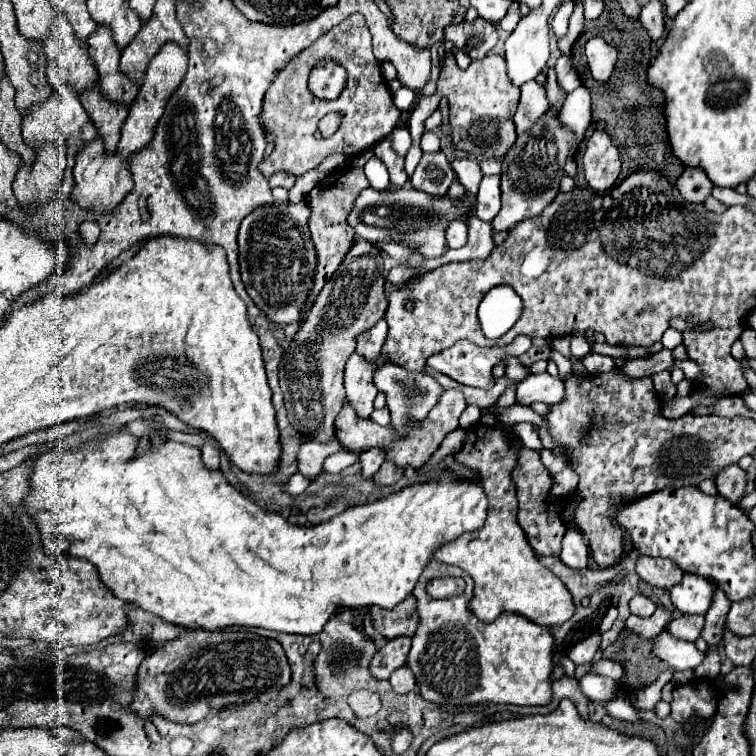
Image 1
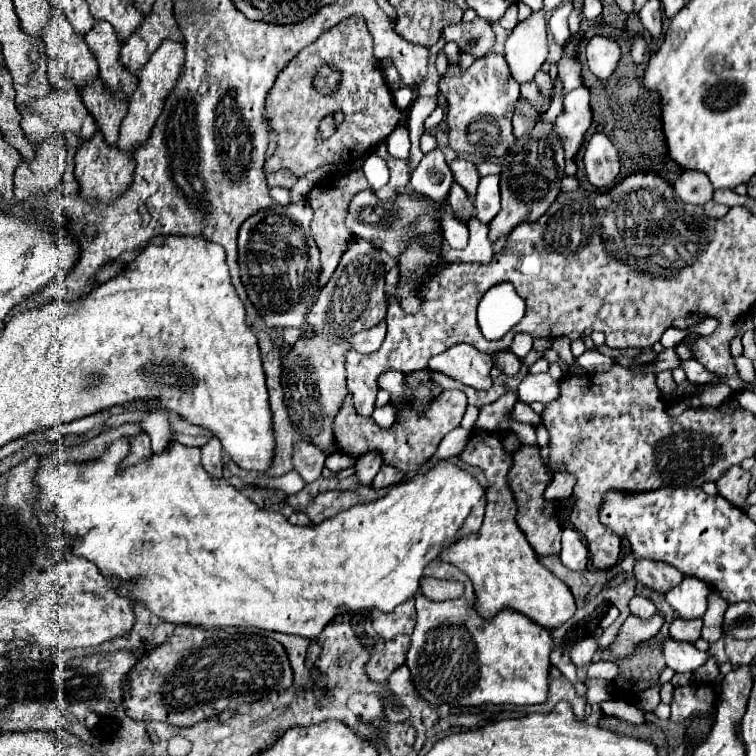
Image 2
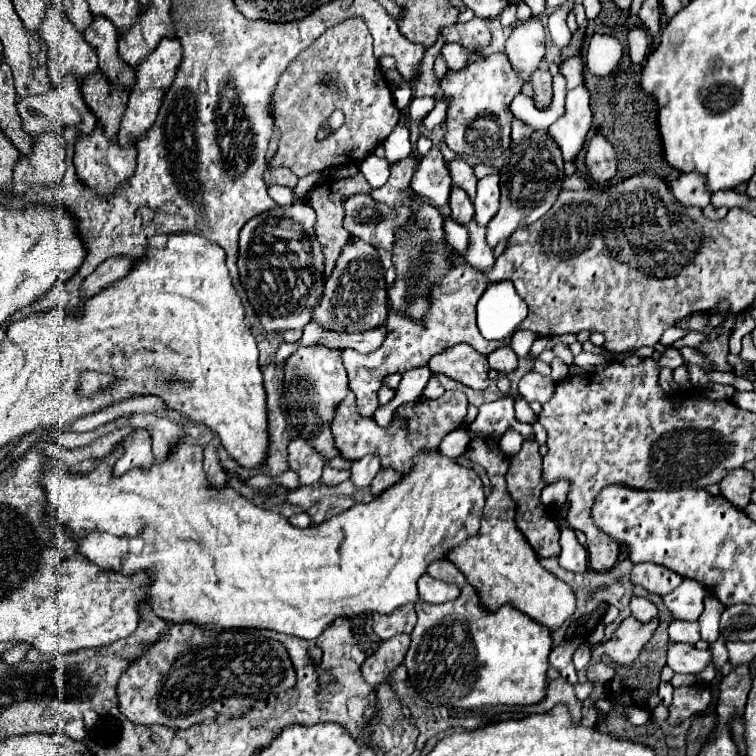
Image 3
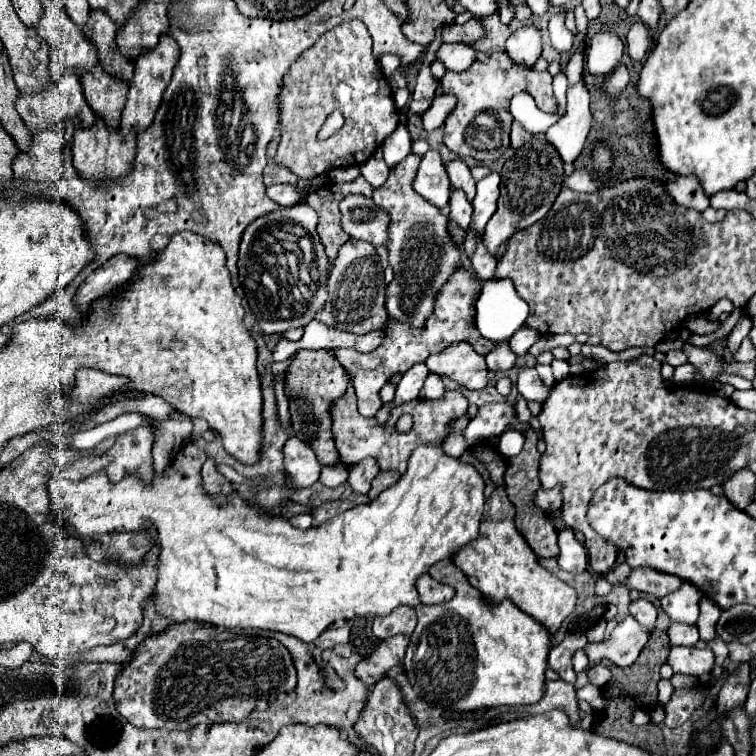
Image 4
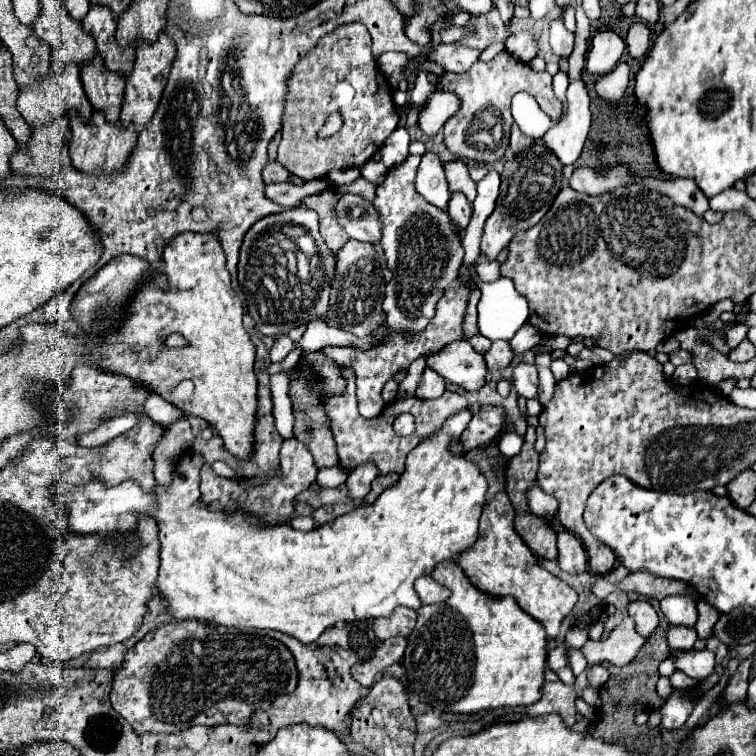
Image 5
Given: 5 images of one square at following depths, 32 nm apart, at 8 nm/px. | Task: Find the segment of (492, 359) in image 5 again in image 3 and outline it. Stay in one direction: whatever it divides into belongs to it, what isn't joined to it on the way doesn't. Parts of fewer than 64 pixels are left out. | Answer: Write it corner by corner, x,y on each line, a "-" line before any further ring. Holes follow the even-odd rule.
500,346
492,354
488,354
488,364
490,364
490,368
496,368
496,370
508,374
516,368
518,356
512,352
510,346

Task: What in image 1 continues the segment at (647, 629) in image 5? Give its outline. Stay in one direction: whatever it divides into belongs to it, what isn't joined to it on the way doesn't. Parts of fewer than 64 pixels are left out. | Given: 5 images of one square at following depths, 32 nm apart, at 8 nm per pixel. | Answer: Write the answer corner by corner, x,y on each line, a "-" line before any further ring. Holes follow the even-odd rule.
638,594
638,596
634,596
634,598
630,600
630,612
636,614
636,616
640,616
640,618
652,616
654,610
656,610
656,604
654,604
650,598
646,598
646,596
640,596
640,594

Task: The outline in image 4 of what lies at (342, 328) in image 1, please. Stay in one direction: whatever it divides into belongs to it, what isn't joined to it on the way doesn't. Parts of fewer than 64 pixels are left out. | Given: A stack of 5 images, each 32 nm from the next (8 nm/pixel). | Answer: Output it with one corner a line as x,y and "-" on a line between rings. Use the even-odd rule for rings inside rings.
348,240
334,260
332,276
328,280
328,304
316,314
326,326
346,332
372,332
384,328
388,314
384,312
384,268
372,244
360,240
-
300,350
286,370
286,396
290,400
292,428
296,428
296,434
310,444
322,466
334,466
338,462
338,452
330,432
332,418
328,414
328,406
334,398
340,398
346,392
346,386
346,370
326,350

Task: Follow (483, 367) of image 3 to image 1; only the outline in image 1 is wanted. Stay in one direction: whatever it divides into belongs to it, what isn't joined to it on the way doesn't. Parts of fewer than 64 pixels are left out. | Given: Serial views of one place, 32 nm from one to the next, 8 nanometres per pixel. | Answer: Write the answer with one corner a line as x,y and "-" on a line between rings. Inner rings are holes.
518,335
514,338
512,344
504,346
504,348
478,348
476,344
468,342
468,340
460,340
456,342
452,348
440,352
440,354
434,354
428,358
428,366
432,370
438,370
450,378
454,378
456,382
460,384
466,384
466,386
474,386
474,388
482,388
482,390
488,390
494,386
494,378
492,378
492,368
500,362
500,358
504,356
522,356
522,351
526,351
528,344
531,344
529,337
526,335

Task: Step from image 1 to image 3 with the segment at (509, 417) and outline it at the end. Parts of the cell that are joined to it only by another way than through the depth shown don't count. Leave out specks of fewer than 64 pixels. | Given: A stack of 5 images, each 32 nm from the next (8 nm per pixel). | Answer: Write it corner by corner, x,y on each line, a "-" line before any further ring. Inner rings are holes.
518,400
518,402
516,402
516,418
518,418
520,422
534,422
534,420
536,420
536,414
530,410
528,402

